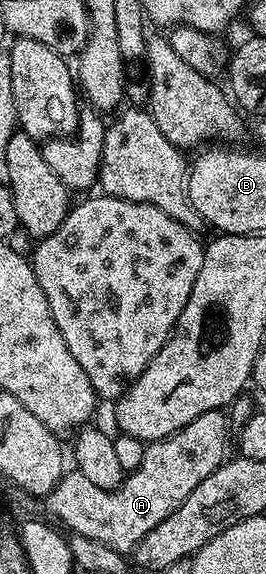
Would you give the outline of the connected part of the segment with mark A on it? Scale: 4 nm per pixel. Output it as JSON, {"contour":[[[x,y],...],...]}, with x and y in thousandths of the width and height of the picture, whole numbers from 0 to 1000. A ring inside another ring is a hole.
{"contour":[[[846,714],[752,720],[737,733],[692,740],[662,756],[560,774],[526,817],[485,822],[429,855],[372,852],[316,831],[316,824],[263,817],[169,864],[165,876],[252,918],[252,927],[346,936],[346,943],[391,943],[425,960],[500,962],[541,929],[586,922],[602,908],[662,894],[662,887],[692,880],[707,859],[853,798],[850,763],[861,758],[868,763],[872,744]]]}

